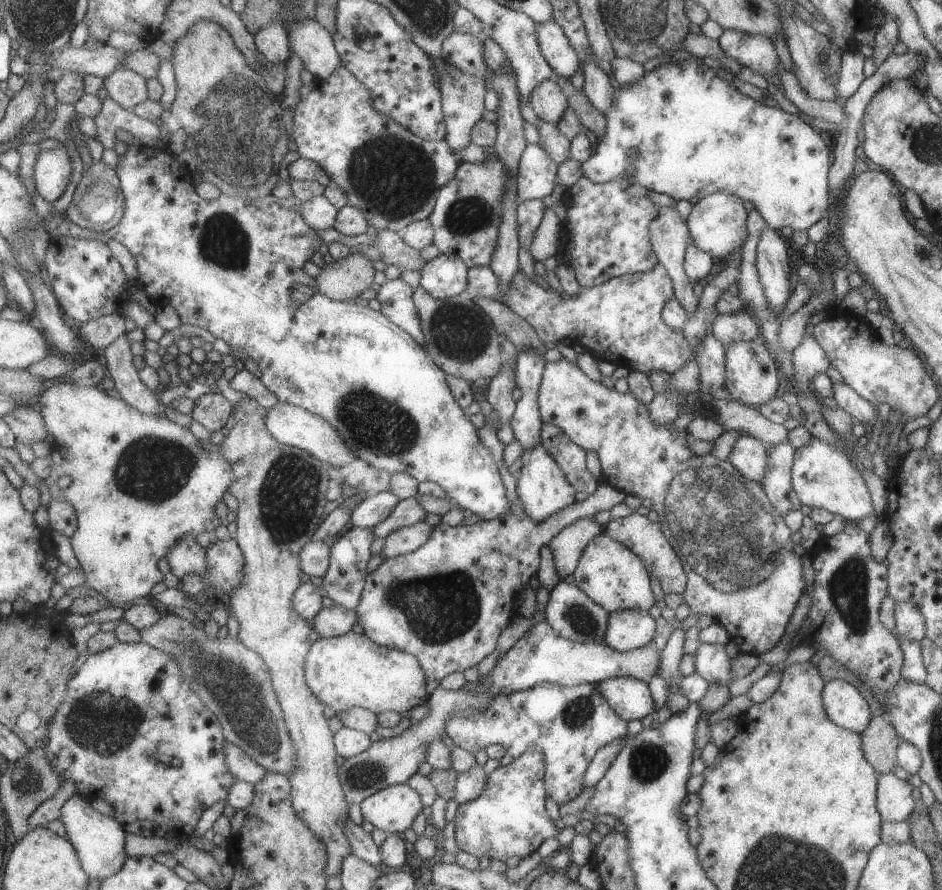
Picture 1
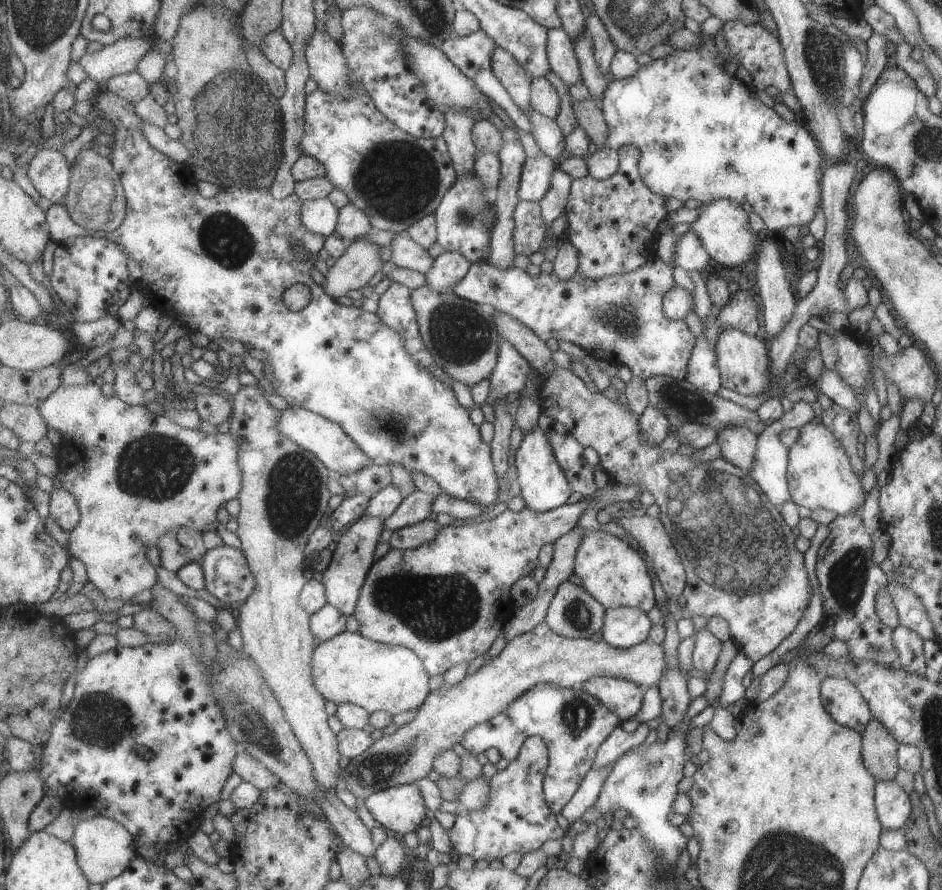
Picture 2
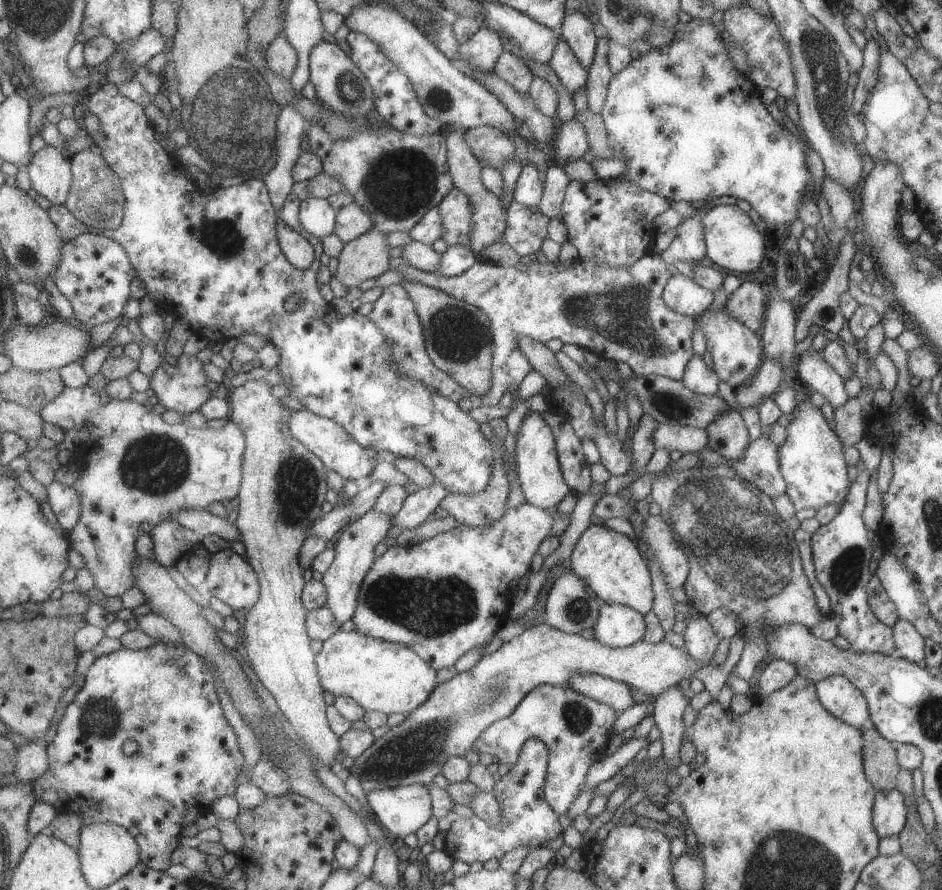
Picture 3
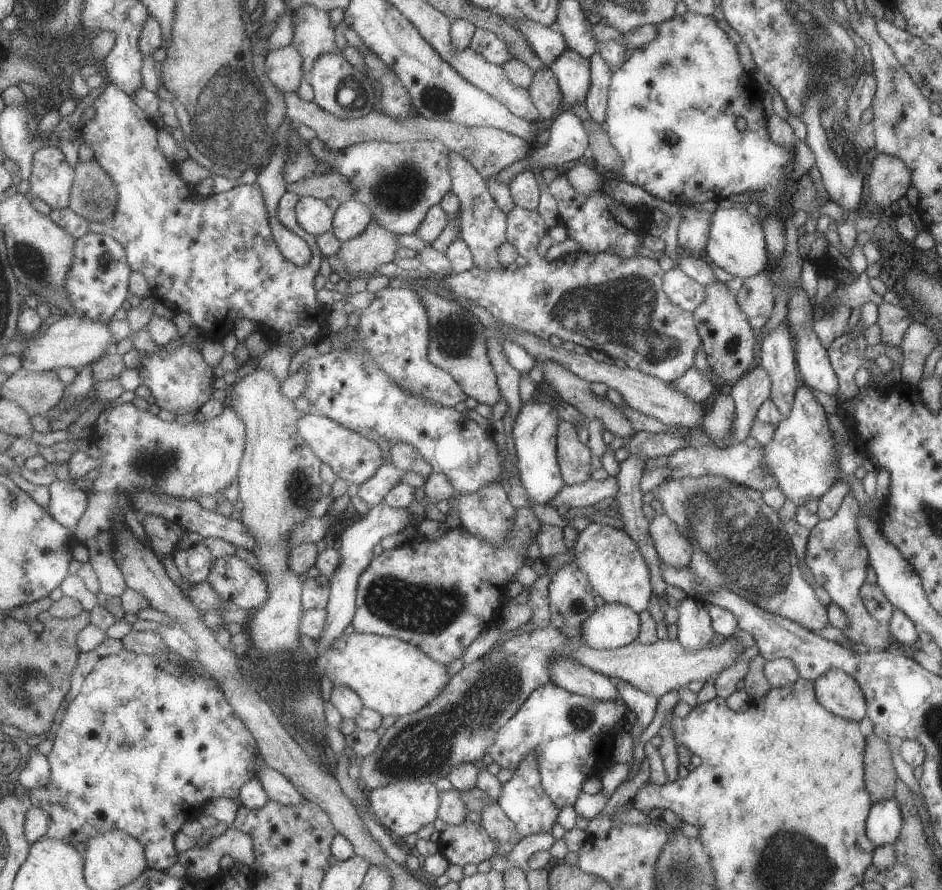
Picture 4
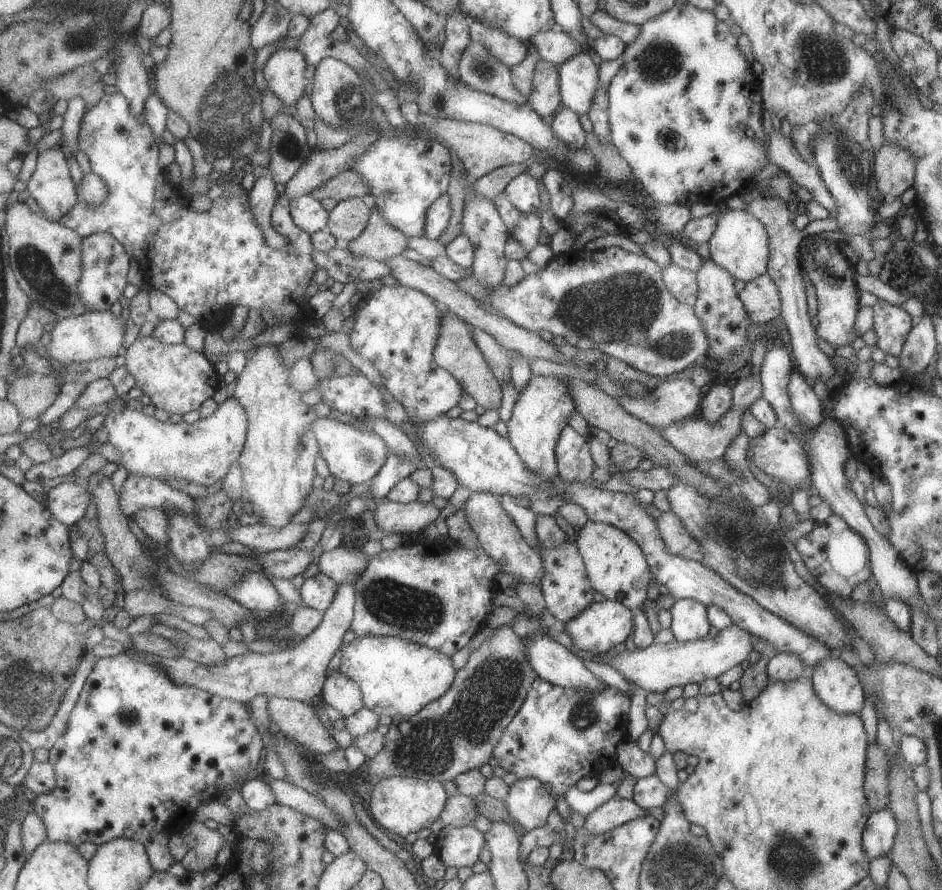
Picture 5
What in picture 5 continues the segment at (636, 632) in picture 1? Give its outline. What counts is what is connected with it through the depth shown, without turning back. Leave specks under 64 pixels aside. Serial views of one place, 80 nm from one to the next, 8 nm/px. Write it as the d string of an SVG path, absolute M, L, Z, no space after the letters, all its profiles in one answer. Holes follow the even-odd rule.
M605 599L601 602L592 603L589 608L586 608L577 616L577 620L564 623L565 633L572 638L575 648L585 650L596 658L599 654L605 654L620 642L629 644L634 629L633 617L632 611L624 604Z

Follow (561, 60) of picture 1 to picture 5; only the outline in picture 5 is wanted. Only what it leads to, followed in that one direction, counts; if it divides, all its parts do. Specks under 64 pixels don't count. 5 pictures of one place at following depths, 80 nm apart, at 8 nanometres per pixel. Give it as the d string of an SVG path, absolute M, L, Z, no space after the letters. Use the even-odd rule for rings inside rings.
M583 51L559 65L559 72L564 106L572 108L578 115L587 115L599 86L597 66Z

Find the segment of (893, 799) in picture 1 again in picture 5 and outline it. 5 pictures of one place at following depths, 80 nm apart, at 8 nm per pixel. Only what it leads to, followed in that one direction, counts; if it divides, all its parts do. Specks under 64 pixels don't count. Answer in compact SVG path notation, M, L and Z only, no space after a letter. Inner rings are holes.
M888 808L869 813L860 840L869 861L889 854L896 828L897 823Z

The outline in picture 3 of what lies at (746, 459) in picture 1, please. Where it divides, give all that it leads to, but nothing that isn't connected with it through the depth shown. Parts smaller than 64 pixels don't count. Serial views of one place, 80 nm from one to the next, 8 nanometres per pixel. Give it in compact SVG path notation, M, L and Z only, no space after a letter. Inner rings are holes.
M733 407L718 414L703 430L708 438L707 446L726 459L736 459L749 444L744 415Z

